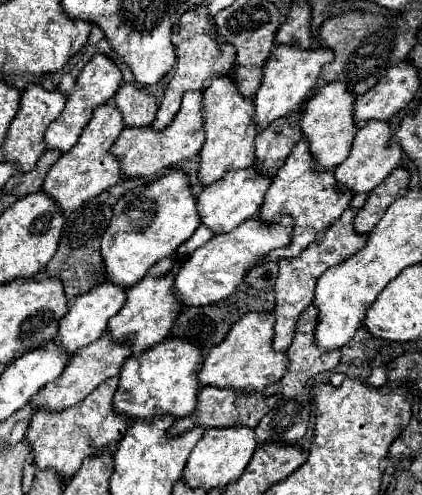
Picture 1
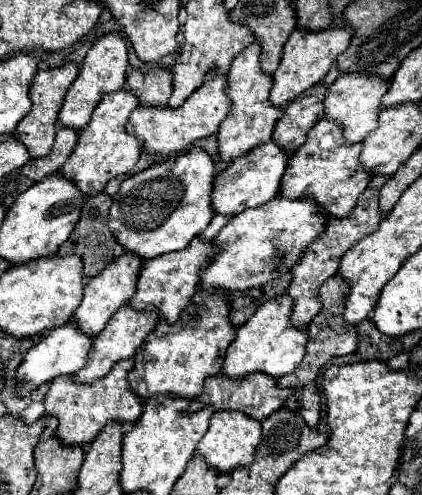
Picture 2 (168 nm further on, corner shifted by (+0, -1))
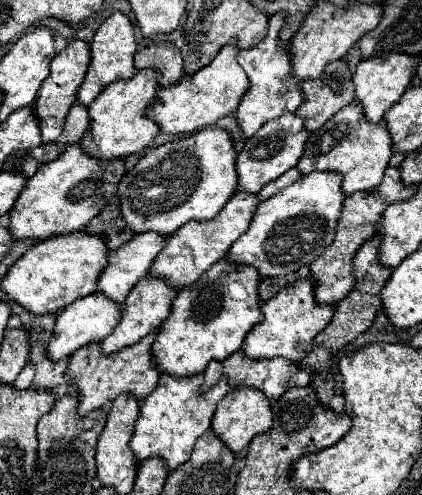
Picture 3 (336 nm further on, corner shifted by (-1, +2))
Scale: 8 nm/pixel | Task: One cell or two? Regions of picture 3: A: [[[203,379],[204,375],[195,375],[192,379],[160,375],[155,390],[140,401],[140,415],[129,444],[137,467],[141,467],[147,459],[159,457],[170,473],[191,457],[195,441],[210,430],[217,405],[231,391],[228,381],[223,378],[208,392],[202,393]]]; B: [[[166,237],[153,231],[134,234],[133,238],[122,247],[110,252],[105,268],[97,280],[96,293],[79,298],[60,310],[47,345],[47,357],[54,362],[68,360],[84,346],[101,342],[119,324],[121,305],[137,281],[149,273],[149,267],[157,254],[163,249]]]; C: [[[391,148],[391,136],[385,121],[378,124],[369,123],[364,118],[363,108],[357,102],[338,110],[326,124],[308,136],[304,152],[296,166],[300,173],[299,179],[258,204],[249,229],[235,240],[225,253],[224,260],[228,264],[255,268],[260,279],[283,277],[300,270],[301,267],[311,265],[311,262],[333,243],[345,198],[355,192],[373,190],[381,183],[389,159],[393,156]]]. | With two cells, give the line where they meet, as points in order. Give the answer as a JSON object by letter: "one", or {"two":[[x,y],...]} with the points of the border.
{"A":"one","B":{"two":[[96,293],[101,293],[120,305]]},"C":{"two":[[300,175],[315,170],[336,171],[341,177],[340,190],[346,196]]}}

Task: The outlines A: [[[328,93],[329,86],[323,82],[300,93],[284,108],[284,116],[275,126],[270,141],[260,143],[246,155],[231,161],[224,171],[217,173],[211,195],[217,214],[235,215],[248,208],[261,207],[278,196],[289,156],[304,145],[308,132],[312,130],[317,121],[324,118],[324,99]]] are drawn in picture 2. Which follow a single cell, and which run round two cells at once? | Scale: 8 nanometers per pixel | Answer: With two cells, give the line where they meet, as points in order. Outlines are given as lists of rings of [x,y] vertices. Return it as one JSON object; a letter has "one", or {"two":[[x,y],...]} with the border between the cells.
{"A":{"two":[[270,140],[281,146],[288,156]]}}

